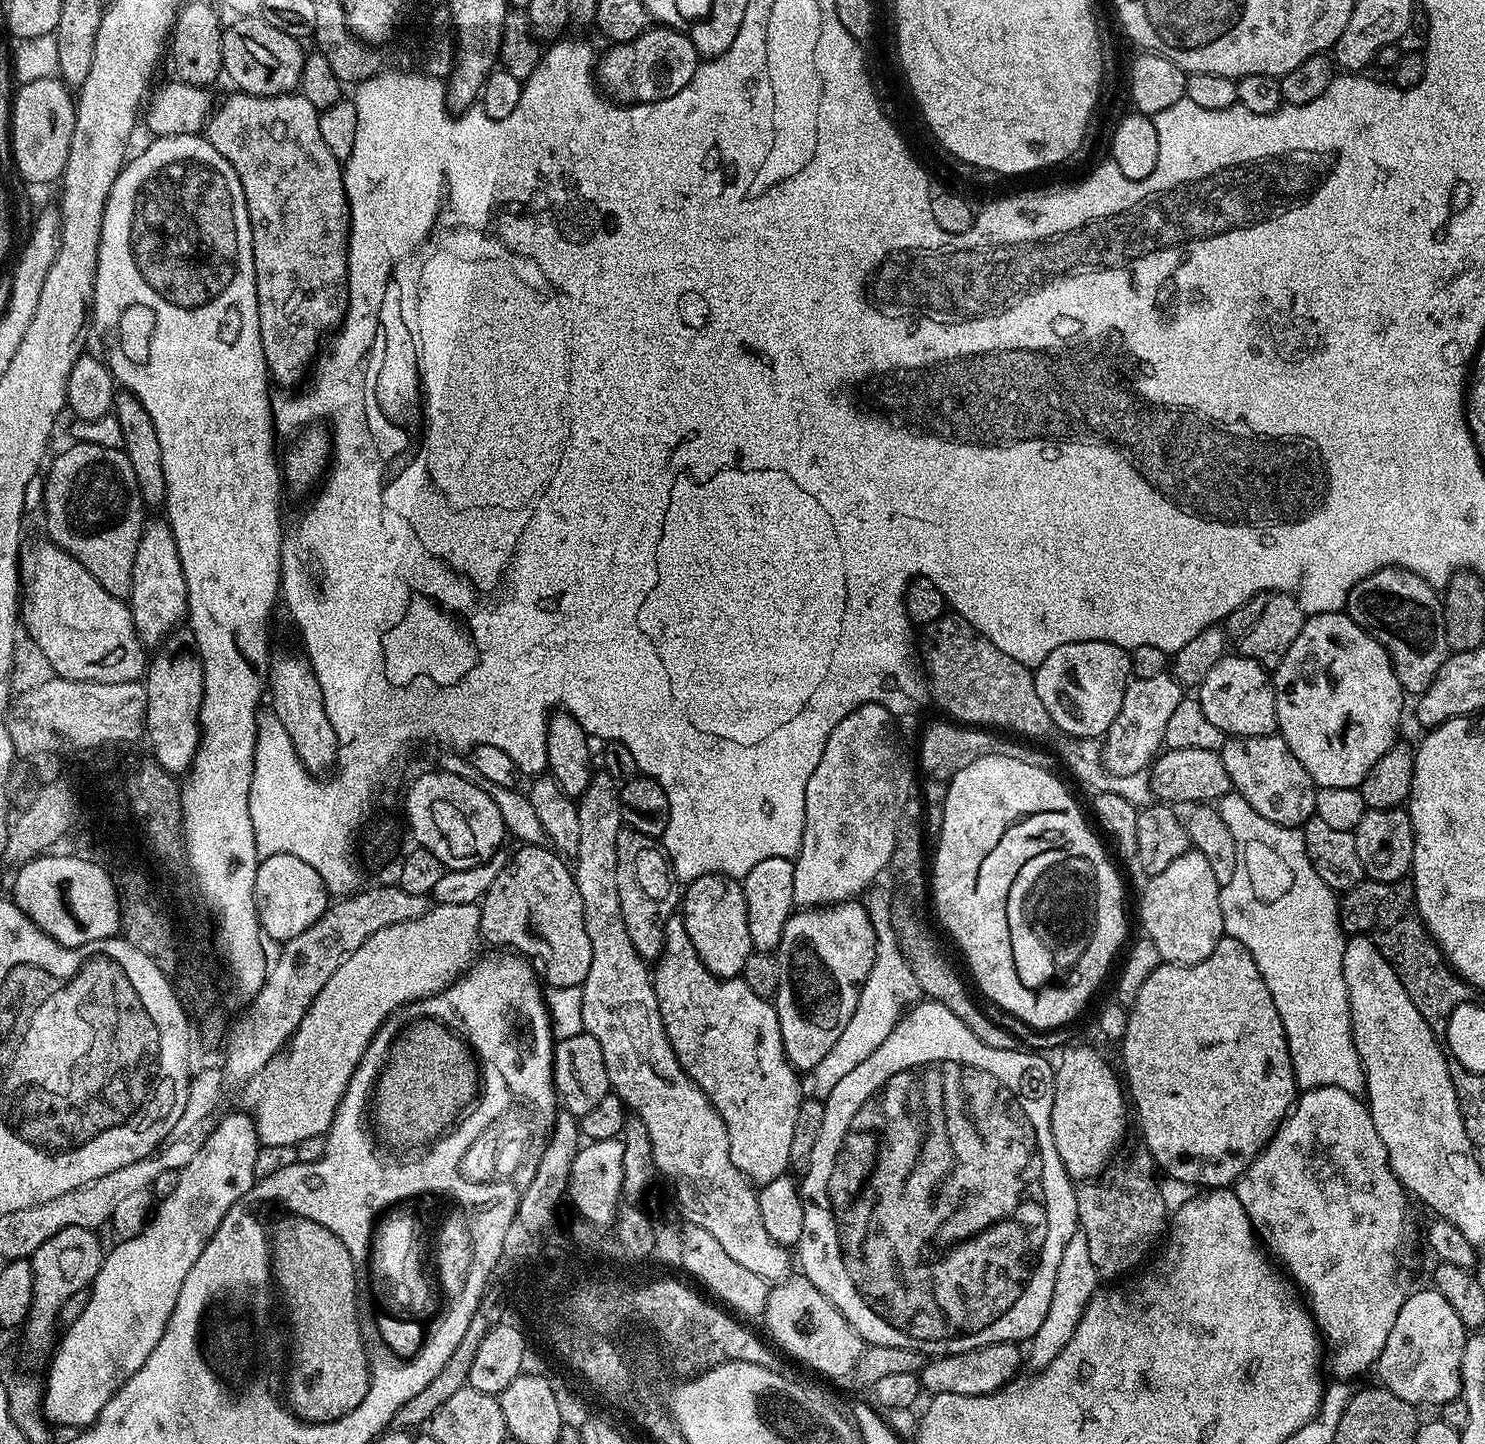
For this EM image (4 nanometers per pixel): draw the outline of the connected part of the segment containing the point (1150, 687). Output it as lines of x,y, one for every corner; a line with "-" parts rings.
1168,672
1158,674
1158,678
1133,679
1129,683
1122,698
1122,710
1118,710
1118,718
1114,718
1102,740
1102,759
1113,775
1143,772
1151,765
1164,743
1166,722
1170,722
1170,714
1174,714
1178,702
1185,696
1185,689

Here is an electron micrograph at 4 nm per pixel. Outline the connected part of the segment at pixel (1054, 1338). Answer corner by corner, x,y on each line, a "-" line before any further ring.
1077,1231
1066,1242
1062,1250
1062,1262
1058,1262
1058,1275
1054,1277
1054,1295
1050,1297
1050,1310
1046,1310
1046,1318
1042,1321
1042,1326
1038,1326
1036,1335
1030,1341
1032,1347
1032,1357
1027,1357
1026,1364
1032,1370
1045,1368
1052,1359
1058,1355
1070,1342
1090,1298
1098,1290
1098,1273
1094,1262
1090,1262
1090,1246
1086,1234

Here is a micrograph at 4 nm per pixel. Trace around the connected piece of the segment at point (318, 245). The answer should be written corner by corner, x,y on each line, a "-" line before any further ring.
239,90
233,91
233,93
233,96
226,97
221,104
219,101
215,105
206,125
206,139
210,142
210,146
214,146
214,150
218,150
218,154
222,154
222,158
226,158
226,162
230,162
230,166
234,166
234,174
238,174
238,182
242,182
242,194
246,194
246,206
252,231
254,278
258,294
258,326
262,334
262,350
266,358
271,383
273,385
280,384
276,386
281,389
292,390
305,383
306,377
321,351
320,339
339,329
348,309
348,234
352,230
352,215
348,209
348,199
344,189
344,170
341,160
334,158
334,154
330,154
326,142
322,139
322,133
318,127
321,109
316,108
314,102
310,102
305,96
299,94
252,96
248,92

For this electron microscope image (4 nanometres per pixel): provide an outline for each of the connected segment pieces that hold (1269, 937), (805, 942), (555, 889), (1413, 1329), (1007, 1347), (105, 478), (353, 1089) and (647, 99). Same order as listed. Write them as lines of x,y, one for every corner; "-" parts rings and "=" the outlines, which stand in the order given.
1235,790
1225,794
1218,801
1218,811
1222,822
1230,826
1230,835
1234,838
1236,847
1236,865
1234,878
1226,882
1220,889
1220,905
1222,906
1222,922
1224,935
1242,942
1246,950
1250,950
1250,958
1254,958
1254,966
1258,966
1258,974
1262,974
1262,982
1266,982
1266,990
1270,990
1270,998
1274,998
1274,1006
1278,1006
1278,1014
1282,1018
1282,1026
1286,1030
1286,1042
1290,1050
1290,1062
1294,1066
1294,1078
1301,1089
1321,1088
1322,1086
1338,1086
1338,1090
1346,1090
1350,1094
1360,1096
1364,1092
1364,1067
1360,1065
1358,1050
1354,1046
1352,1037
1352,1007
1348,1001
1346,978
1342,974
1342,954
1346,943
1345,933
1341,929
1340,909
1337,893
1332,891
1322,878
1318,878
1318,870
1310,862
1304,845
1304,834
1300,828
1287,828
1270,822
1270,818
1262,818
1246,798
1242,798
=
863,903
835,904
823,914
816,910
793,911
782,930
782,942
775,953
776,963
780,966
780,981
774,1003
782,1030
784,1053
797,1072
811,1073
818,1062
822,1062
822,1058
830,1054
834,1042
838,1042
838,1037
842,1035
842,1030
846,1030
846,1022
850,1022
858,1006
858,998
870,974
870,966
874,966
875,953
876,931
=
526,844
517,849
505,863
498,878
494,878
488,893
479,901
480,930
483,939
489,940
492,944
502,943
504,936
509,936
512,940
537,940
540,944
534,945
532,952
536,955
535,963
542,969
543,979
545,981
548,979
547,983
554,988
562,986
579,988
583,985
586,974
590,974
592,947
590,934
586,934
586,922
582,914
582,894
578,894
573,869
569,865
567,868
564,865
567,863
551,847
=
1427,1287
1405,1298
1374,1368
1380,1371
1379,1383
1398,1398
1417,1406
1439,1406
1457,1399
1464,1387
1460,1371
1466,1329
1454,1306
1435,1287
=
998,1342
997,1344
987,1344
978,1346
974,1350
966,1350
958,1354
949,1356
938,1356
929,1359
928,1364
921,1372
920,1387
925,1393
937,1396
938,1394
966,1394
967,1396
981,1396
996,1392
1005,1384
1011,1384
1017,1379
1016,1372
1022,1368
1022,1356
1020,1360
1019,1343
1007,1344
=
72,442
65,452
60,452
47,465
48,477
44,480
44,524
48,527
47,539
66,550
101,584
102,590
121,598
132,595
134,554
138,554
138,542
146,523
146,505
140,496
138,482
134,478
134,466
121,449
=
367,1055
360,1058
352,1076
348,1079
347,1088
343,1092
336,1114
326,1134
325,1152
316,1161
293,1161
285,1168
272,1172
268,1177
257,1179
252,1185
251,1199
277,1200
291,1215
310,1219
322,1226
326,1226
332,1234
336,1234
351,1256
357,1262
365,1261
372,1242
372,1233
378,1217
385,1210
404,1202
404,1194
396,1194
396,1166
391,1155
379,1156
376,1144
367,1132
370,1120
366,1118
366,1110
370,1108
370,1096
364,1092
364,1065
369,1062
=
648,26
640,36
632,41
613,43
608,53
598,60
598,84
613,101
621,104
649,104
678,94
694,78
702,58
696,52
691,35
687,31
663,26

